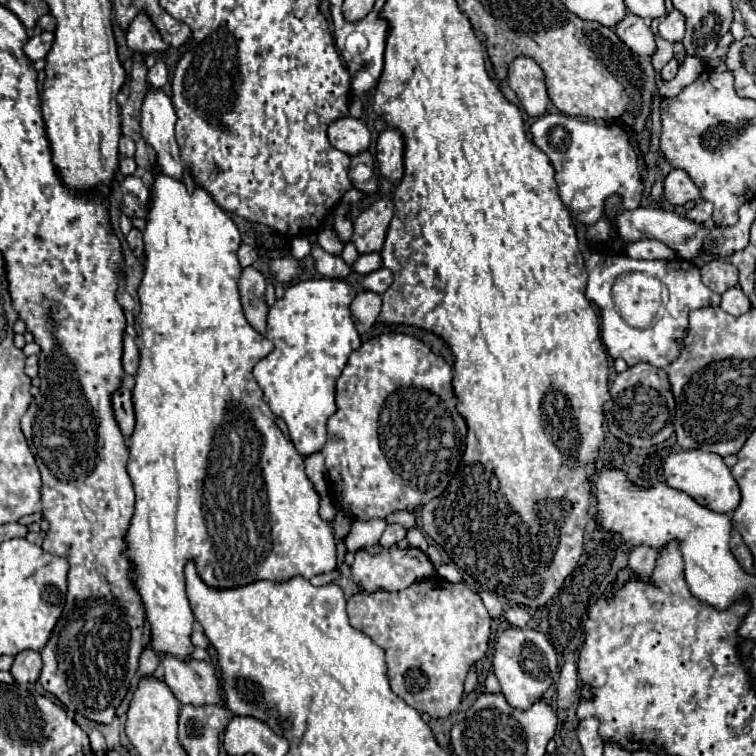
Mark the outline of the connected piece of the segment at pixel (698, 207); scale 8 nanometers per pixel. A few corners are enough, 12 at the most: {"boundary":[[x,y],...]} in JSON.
{"boundary":[[697,200],[687,218],[705,222],[713,214],[713,204]]}

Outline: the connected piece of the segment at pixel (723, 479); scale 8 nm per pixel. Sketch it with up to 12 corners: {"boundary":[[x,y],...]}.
{"boundary":[[703,450],[663,460],[667,486],[719,514],[741,502],[721,456]]}

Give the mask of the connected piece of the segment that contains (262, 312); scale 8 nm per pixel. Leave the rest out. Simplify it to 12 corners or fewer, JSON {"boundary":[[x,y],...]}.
{"boundary":[[253,266],[239,278],[245,318],[267,328],[265,278]]}

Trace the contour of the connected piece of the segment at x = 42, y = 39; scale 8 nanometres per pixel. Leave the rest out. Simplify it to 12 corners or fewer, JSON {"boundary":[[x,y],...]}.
{"boundary":[[43,32],[29,38],[25,54],[29,60],[47,56],[53,34]]}

